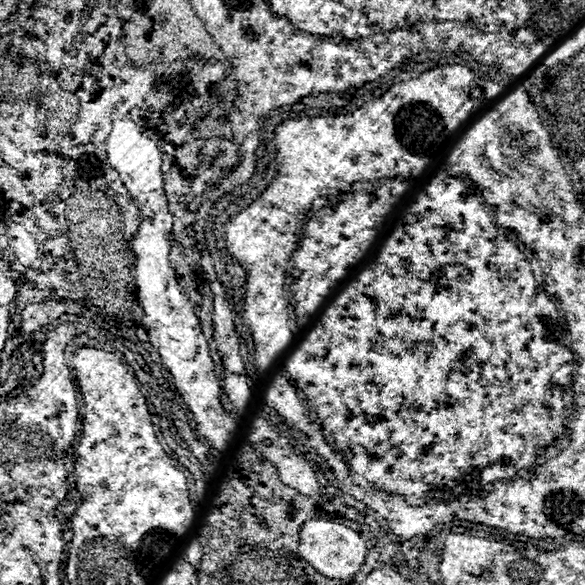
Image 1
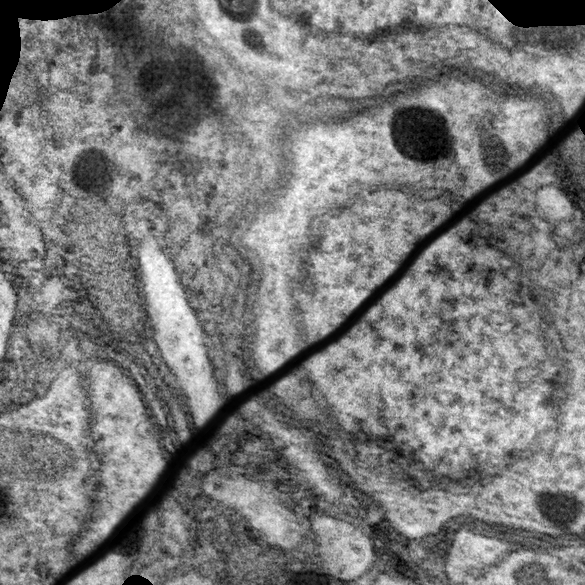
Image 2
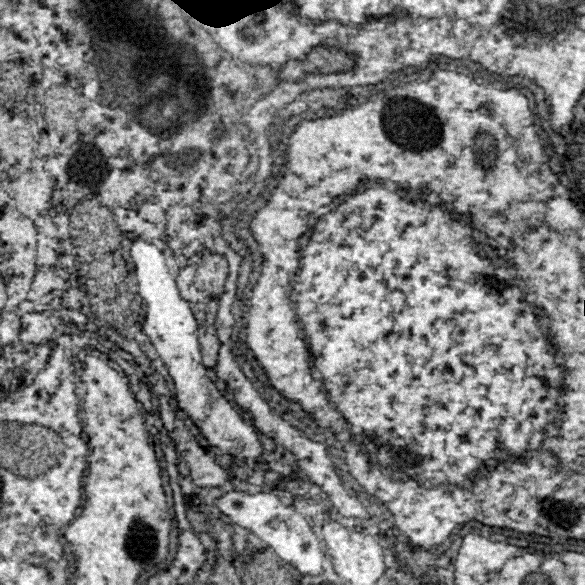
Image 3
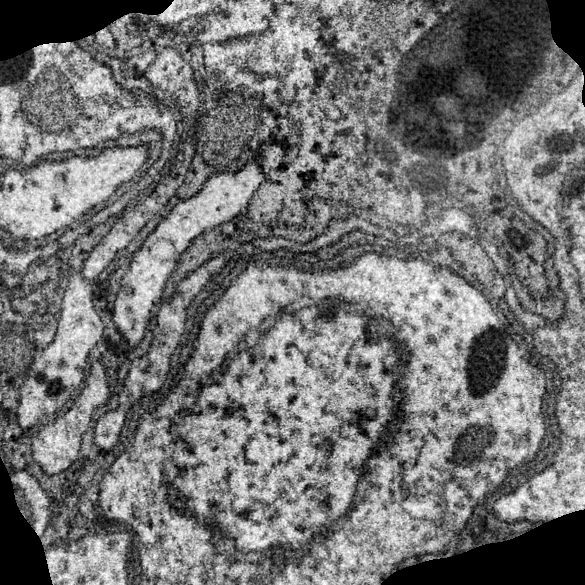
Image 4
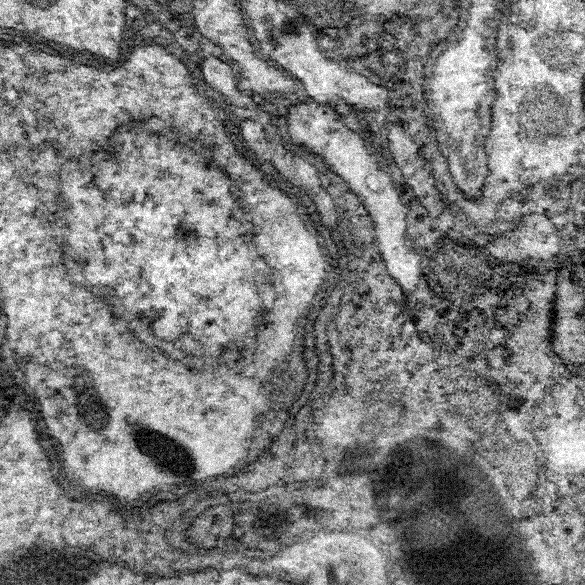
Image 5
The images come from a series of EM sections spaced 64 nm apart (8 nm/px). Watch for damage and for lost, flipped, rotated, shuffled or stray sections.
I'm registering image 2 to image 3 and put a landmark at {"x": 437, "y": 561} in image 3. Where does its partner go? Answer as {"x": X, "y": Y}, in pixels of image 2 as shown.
{"x": 431, "y": 554}

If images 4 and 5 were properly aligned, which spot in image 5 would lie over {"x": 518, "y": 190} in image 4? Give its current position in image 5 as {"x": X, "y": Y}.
{"x": 319, "y": 539}

